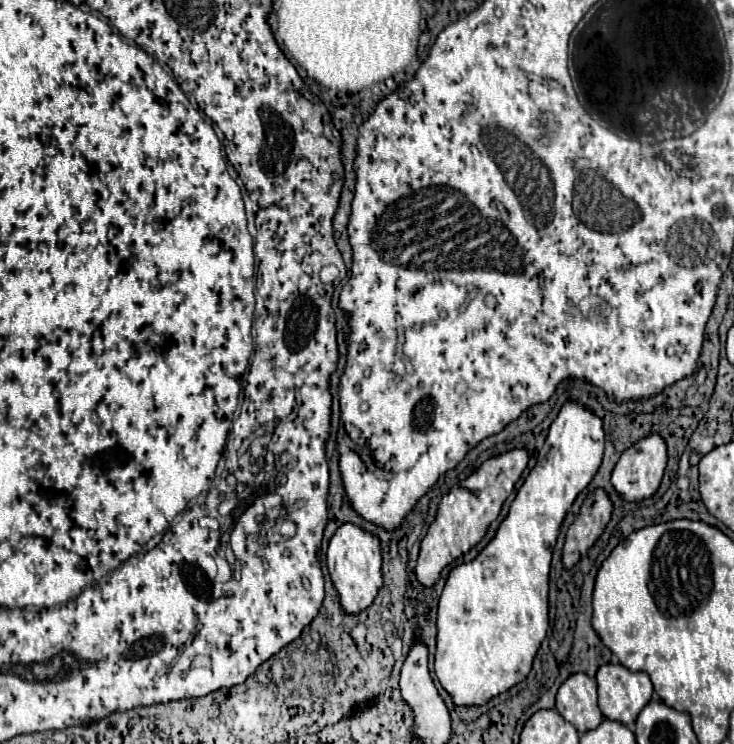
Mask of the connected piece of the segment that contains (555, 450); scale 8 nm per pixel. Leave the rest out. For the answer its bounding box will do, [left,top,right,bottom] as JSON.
[436,403,604,707]

